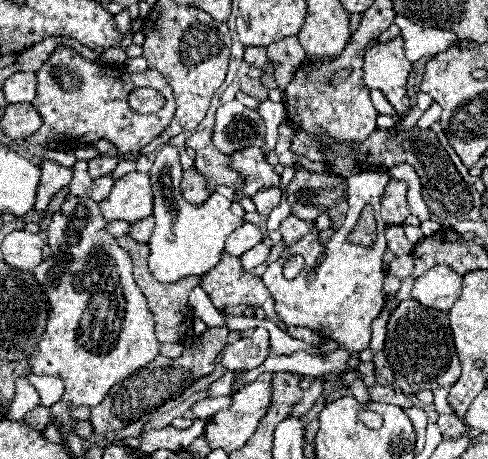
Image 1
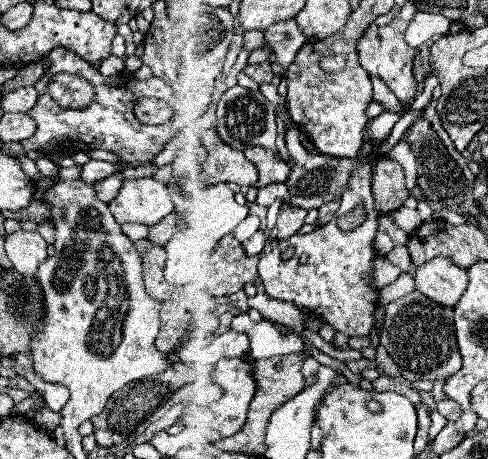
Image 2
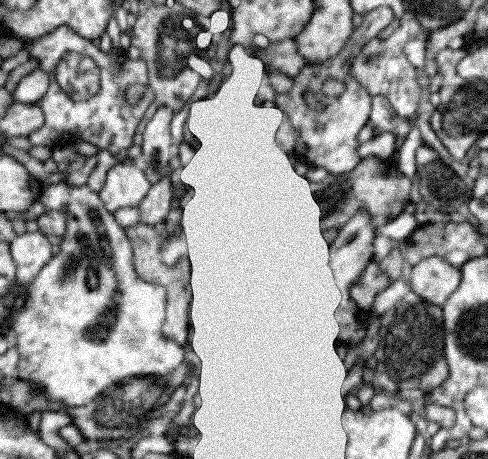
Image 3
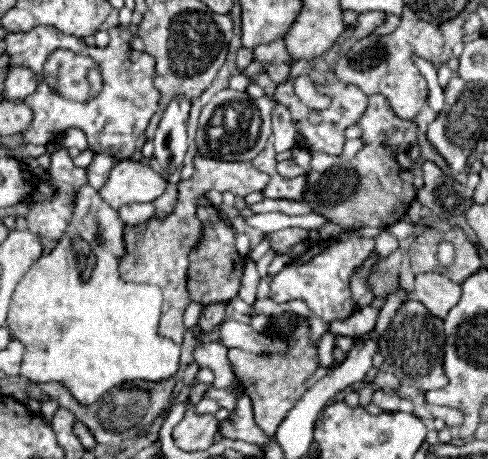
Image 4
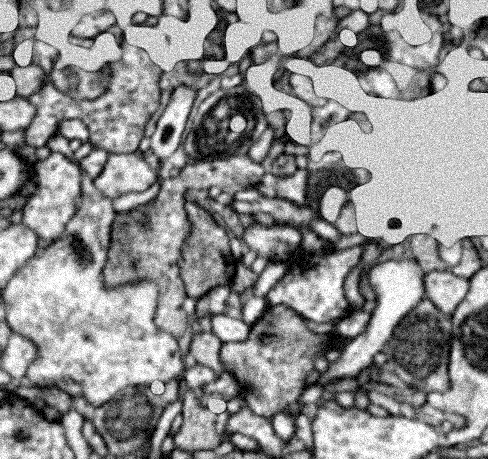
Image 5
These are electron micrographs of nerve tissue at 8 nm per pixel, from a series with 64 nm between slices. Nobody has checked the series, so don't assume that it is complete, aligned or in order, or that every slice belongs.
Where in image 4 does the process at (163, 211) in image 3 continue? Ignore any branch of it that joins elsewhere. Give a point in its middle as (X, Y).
(164, 207)

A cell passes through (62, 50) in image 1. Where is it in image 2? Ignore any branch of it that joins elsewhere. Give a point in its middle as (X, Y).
(107, 124)

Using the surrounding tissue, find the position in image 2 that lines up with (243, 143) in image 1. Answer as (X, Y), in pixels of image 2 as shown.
(249, 134)

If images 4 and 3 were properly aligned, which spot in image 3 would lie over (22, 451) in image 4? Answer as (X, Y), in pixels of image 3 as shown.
(8, 450)

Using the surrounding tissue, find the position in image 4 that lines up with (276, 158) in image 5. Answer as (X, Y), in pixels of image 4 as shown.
(282, 162)

